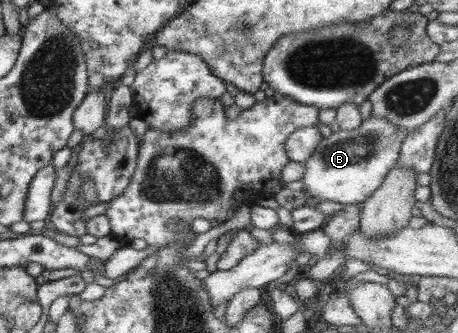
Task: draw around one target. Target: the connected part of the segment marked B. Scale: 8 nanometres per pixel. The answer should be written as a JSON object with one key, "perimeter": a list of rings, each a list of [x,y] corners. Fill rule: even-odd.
{"perimeter":[[[373,117],[352,130],[339,130],[323,137],[304,161],[303,191],[315,201],[336,201],[343,206],[366,201],[382,185],[389,169],[397,164],[404,138],[410,134],[386,119]]]}

